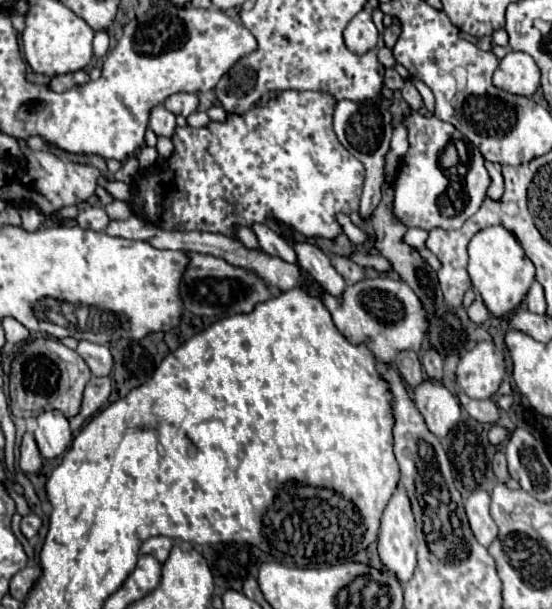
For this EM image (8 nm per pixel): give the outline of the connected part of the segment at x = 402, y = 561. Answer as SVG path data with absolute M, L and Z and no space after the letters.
M399 485L395 495L391 497L389 505L385 507L383 517L381 517L381 527L379 527L379 537L377 537L377 553L379 553L383 567L389 573L393 573L399 579L399 583L405 583L413 577L413 571L415 571L415 565L417 565L415 549L417 549L415 519L413 519L413 513L411 513L411 505L407 501L407 493Z

